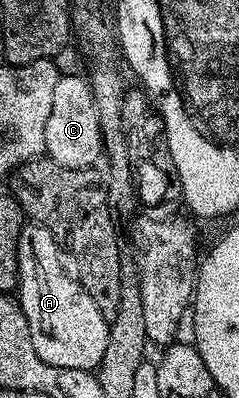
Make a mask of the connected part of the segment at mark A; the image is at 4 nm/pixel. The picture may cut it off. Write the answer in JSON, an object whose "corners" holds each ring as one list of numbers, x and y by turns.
{"corners":[[26,221,19,232,19,266,17,268,16,297,27,316,31,344,39,352,39,360,55,364,55,368,96,371,107,348,109,322,101,309,87,296,80,281,65,271,61,263,62,247,47,228,37,222]]}

